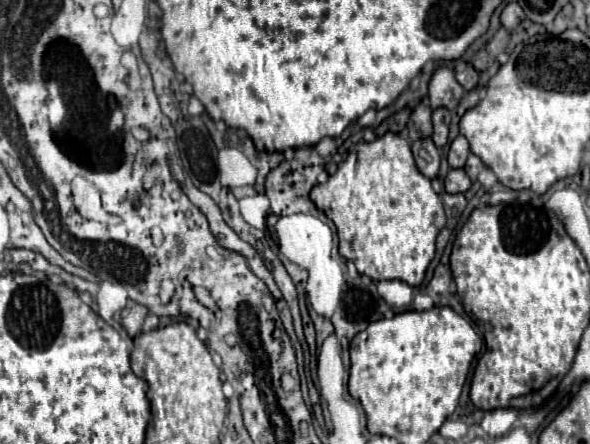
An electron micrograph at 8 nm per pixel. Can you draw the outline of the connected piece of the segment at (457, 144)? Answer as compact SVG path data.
M457 135L449 147L449 155L447 155L447 161L449 165L455 169L455 167L463 167L465 161L467 161L467 155L469 155L469 143L463 135Z

